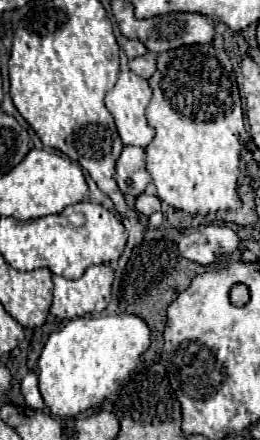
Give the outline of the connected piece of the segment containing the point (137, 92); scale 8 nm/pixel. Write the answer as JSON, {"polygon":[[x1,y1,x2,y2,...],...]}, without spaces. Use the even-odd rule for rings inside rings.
{"polygon":[[121,71,115,87,105,95,105,107,113,113,117,133,123,145,147,147,155,135,145,119,151,89,145,79,133,71]]}

